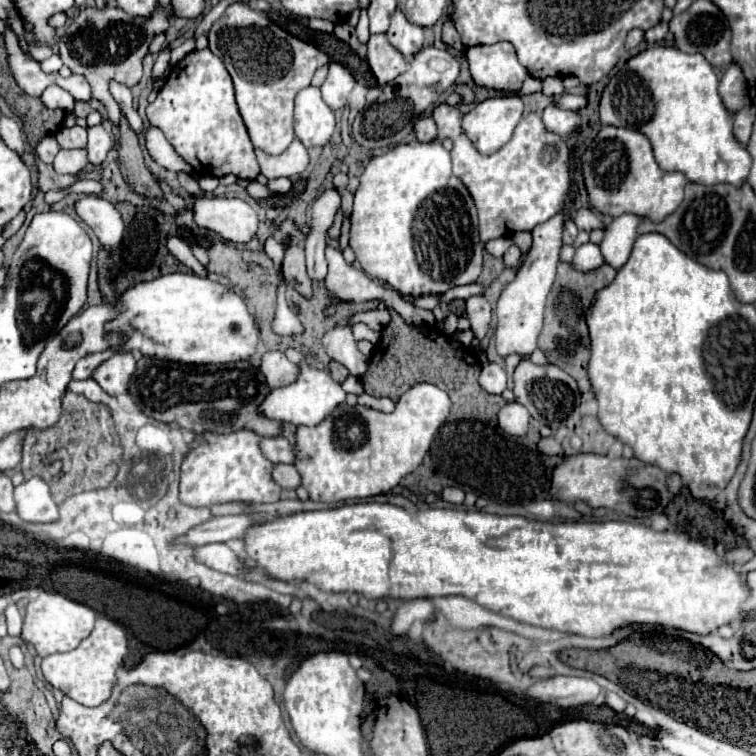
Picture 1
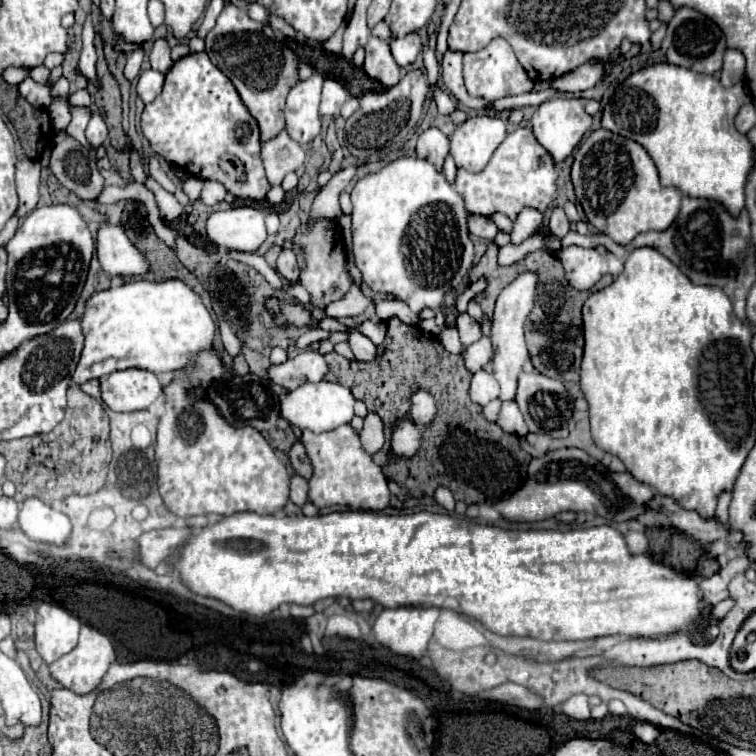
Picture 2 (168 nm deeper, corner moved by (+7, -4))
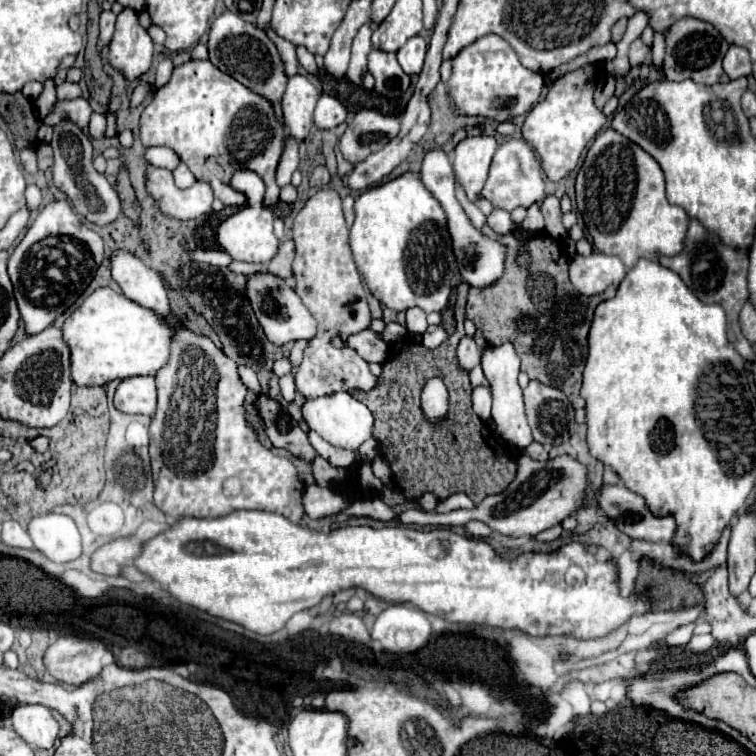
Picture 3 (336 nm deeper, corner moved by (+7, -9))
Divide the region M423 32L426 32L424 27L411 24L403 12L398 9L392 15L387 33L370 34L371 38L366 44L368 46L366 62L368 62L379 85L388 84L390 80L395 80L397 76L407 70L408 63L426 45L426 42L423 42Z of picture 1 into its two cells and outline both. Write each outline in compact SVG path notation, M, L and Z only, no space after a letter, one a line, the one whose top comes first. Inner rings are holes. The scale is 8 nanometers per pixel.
M398 9L392 15L386 36L391 45L401 52L406 61L410 62L426 45L426 42L423 42L423 32L426 32L424 27L411 24L403 12Z
M371 33L370 37L366 44L368 46L366 62L373 71L378 84L382 86L405 72L409 62L397 48L391 45L386 33Z

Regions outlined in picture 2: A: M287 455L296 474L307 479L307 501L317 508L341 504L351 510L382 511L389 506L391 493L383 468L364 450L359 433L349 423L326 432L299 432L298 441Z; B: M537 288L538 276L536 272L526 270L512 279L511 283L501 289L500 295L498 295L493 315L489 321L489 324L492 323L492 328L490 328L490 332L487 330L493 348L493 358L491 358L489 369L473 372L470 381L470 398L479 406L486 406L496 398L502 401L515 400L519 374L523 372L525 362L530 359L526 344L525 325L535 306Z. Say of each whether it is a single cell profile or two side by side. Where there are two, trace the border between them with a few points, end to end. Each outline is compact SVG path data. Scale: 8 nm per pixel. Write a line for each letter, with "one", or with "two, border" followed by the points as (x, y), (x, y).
A: two, border (298, 441), (303, 446), (305, 456), (311, 466), (312, 470), (308, 479)
B: two, border (489, 368), (500, 389), (499, 397)

